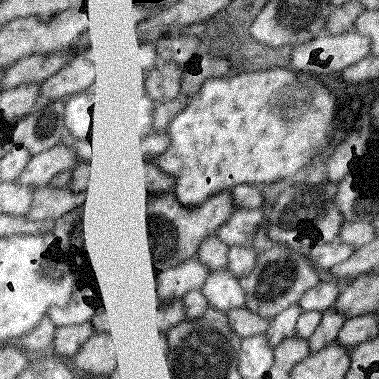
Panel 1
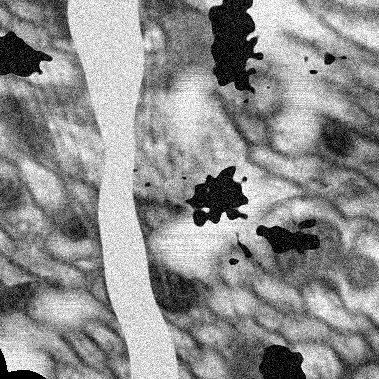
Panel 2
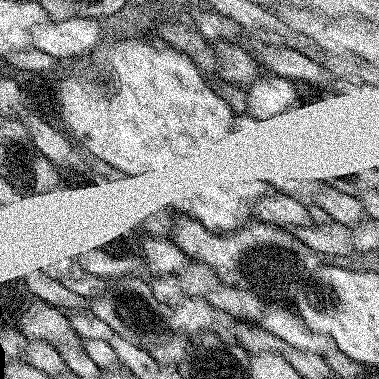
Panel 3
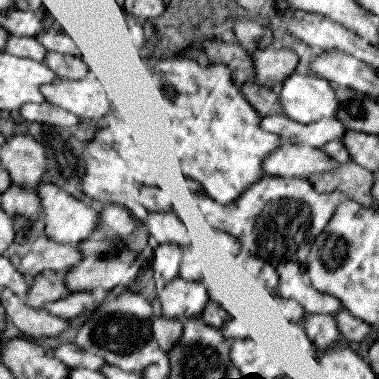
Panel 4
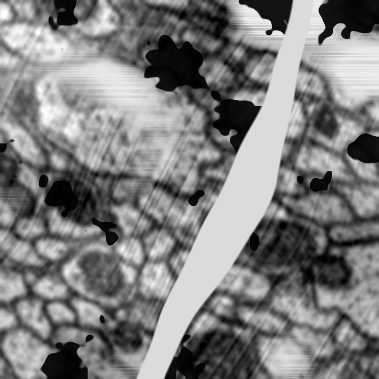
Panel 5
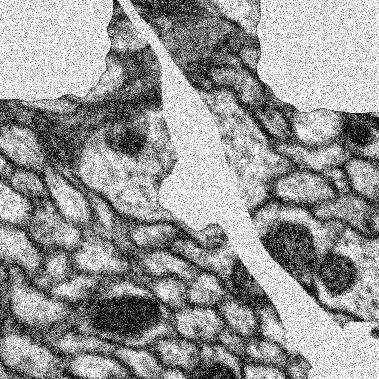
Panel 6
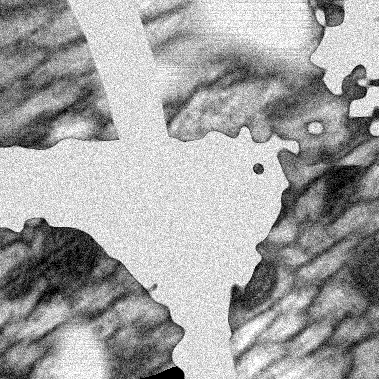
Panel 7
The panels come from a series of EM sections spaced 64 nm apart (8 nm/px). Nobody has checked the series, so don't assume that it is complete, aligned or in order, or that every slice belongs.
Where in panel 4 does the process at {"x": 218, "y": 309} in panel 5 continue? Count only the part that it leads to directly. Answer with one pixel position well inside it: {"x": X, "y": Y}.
{"x": 213, "y": 316}

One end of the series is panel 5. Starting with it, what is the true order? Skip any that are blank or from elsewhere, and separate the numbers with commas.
5, 1, 3, 7, 2, 4, 6

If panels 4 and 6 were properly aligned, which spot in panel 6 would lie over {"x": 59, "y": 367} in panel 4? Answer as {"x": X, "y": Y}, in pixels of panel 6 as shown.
{"x": 47, "y": 354}

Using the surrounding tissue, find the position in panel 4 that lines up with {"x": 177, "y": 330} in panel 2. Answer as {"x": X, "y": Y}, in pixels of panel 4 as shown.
{"x": 119, "y": 370}

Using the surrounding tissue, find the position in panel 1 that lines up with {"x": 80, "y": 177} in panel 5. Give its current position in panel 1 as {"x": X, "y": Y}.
{"x": 302, "y": 181}

